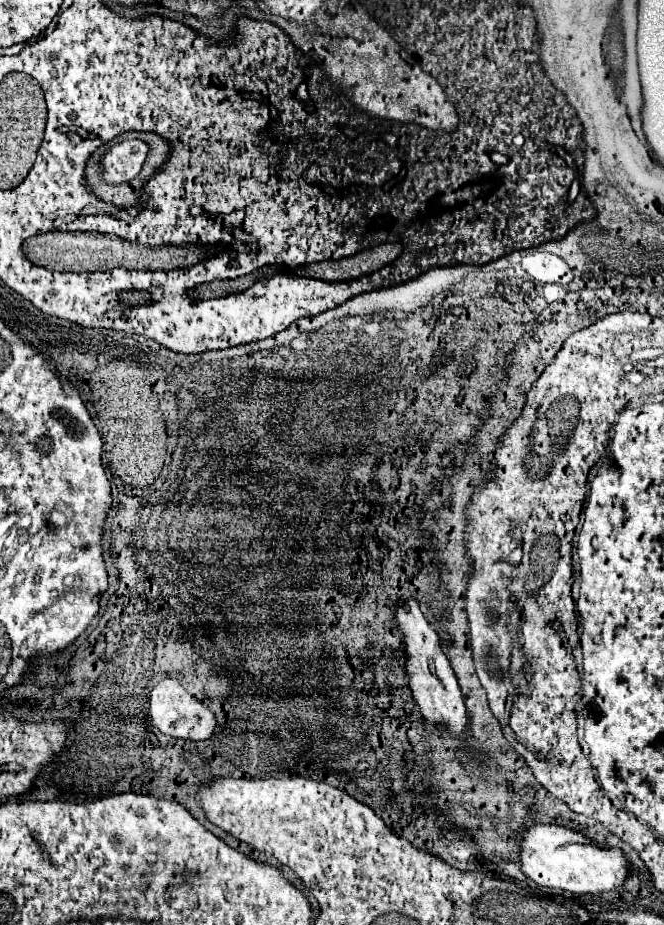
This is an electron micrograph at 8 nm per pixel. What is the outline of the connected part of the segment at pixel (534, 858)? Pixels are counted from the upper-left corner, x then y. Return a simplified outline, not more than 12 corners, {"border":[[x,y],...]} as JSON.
{"border":[[555,823],[521,831],[521,871],[543,887],[601,893],[629,875],[621,851]]}

